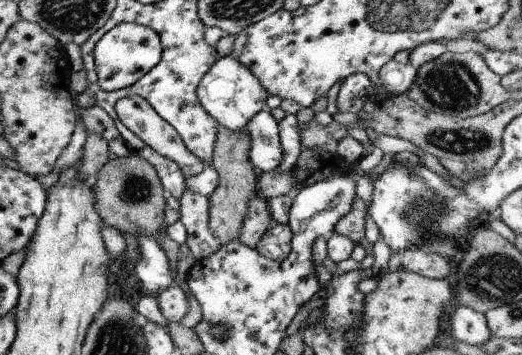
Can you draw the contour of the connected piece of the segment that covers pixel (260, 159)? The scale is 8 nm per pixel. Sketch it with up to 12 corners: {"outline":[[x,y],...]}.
{"outline":[[269,109],[248,126],[258,173],[283,161],[280,127]]}

